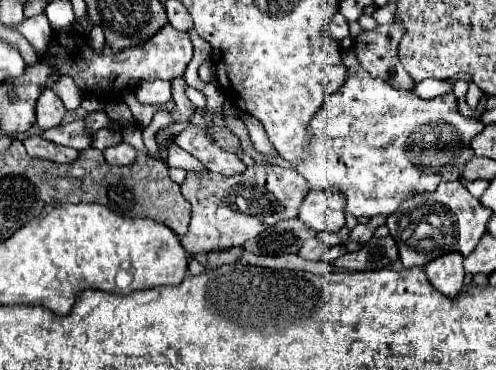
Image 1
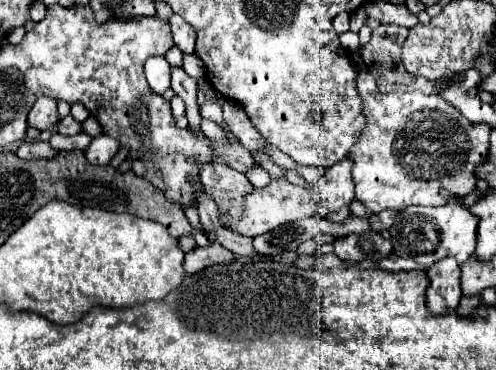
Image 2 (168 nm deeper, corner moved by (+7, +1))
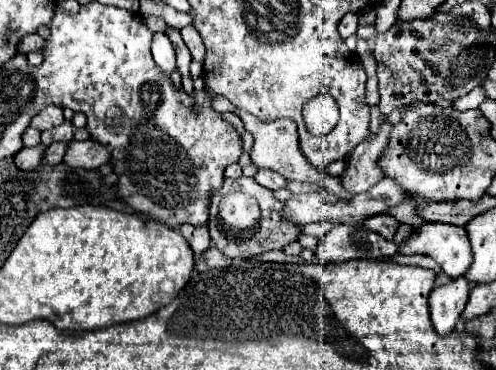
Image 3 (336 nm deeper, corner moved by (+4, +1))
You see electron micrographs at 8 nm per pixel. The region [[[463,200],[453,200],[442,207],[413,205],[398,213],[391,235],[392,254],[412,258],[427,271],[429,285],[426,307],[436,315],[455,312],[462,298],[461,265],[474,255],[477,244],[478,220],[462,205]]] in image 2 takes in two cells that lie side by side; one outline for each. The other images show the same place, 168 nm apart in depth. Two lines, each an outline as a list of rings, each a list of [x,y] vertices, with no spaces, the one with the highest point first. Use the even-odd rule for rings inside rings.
[[[453,200],[442,207],[413,205],[398,213],[391,235],[392,254],[403,258],[412,258],[421,269],[431,266],[446,257],[454,257],[458,265],[474,255],[477,244],[478,220],[462,205],[463,200]]]
[[[446,257],[426,271],[429,279],[426,307],[436,315],[455,312],[462,298],[461,267],[457,260]]]

